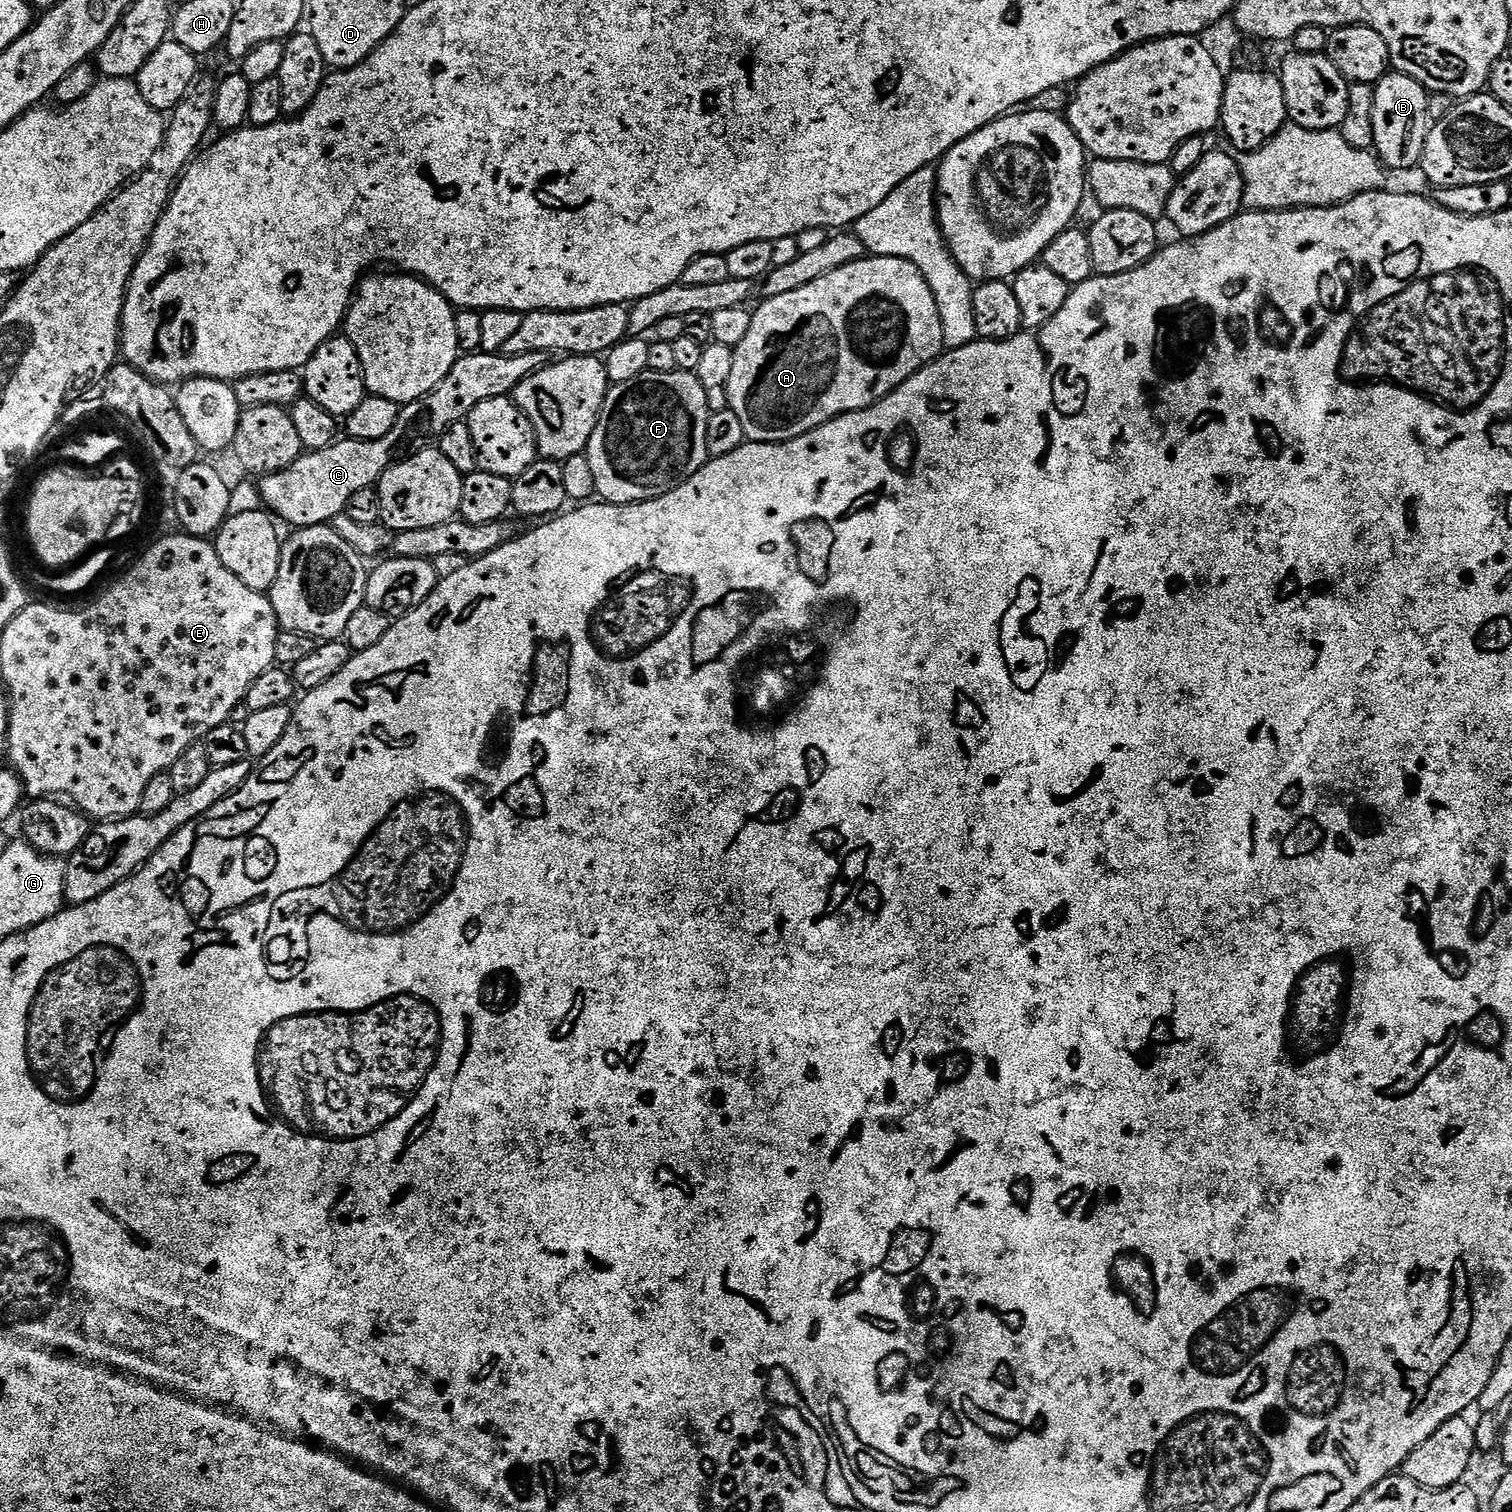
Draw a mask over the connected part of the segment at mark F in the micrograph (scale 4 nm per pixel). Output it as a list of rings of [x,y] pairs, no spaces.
[[[649,370],[637,380],[612,384],[600,421],[586,449],[590,470],[594,474],[596,496],[609,504],[640,504],[644,500],[665,496],[686,483],[710,459],[706,446],[709,415],[706,390],[702,390],[702,382],[694,372]]]

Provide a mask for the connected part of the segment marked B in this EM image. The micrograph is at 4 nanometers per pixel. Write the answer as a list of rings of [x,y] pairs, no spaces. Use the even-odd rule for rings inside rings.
[[[1389,71],[1388,75],[1375,84],[1372,99],[1374,152],[1389,169],[1390,167],[1415,169],[1419,165],[1430,127],[1428,99],[1430,99],[1428,89],[1405,72]]]

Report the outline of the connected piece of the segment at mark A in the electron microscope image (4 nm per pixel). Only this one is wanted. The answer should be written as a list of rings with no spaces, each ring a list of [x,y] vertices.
[[[867,255],[863,260],[842,266],[838,270],[828,272],[822,278],[818,278],[809,284],[795,286],[789,292],[780,292],[772,296],[760,309],[752,312],[750,334],[742,338],[742,342],[736,345],[734,351],[734,370],[730,374],[728,383],[728,407],[738,418],[742,418],[745,437],[754,444],[784,444],[787,440],[793,440],[799,436],[805,436],[807,432],[813,432],[818,426],[844,416],[847,412],[857,412],[885,400],[887,396],[898,386],[906,383],[914,373],[931,364],[945,351],[944,327],[938,310],[936,296],[928,285],[928,279],[908,260],[894,258],[893,256]]]

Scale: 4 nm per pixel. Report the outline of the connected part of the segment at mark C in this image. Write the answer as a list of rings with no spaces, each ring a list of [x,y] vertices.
[[[477,350],[473,356],[461,355],[452,373],[433,392],[413,404],[403,405],[402,422],[396,424],[386,438],[340,438],[326,449],[305,451],[286,471],[265,475],[261,479],[264,481],[259,481],[261,501],[277,517],[285,516],[294,524],[292,526],[301,522],[309,526],[332,521],[330,519],[347,509],[350,498],[354,498],[358,490],[371,488],[379,481],[380,475],[394,462],[396,447],[403,442],[407,432],[412,440],[435,441],[451,424],[467,418],[478,402],[515,393],[517,386],[542,364],[541,357],[535,352],[508,355],[483,350]]]

